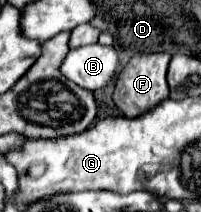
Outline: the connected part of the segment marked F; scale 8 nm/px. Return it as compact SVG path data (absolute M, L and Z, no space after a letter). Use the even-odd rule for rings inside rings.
M140 54L130 58L130 62L118 74L116 90L112 96L114 104L124 112L124 116L138 118L140 114L152 110L152 106L168 98L168 84L166 84L168 62L170 62L170 54Z

